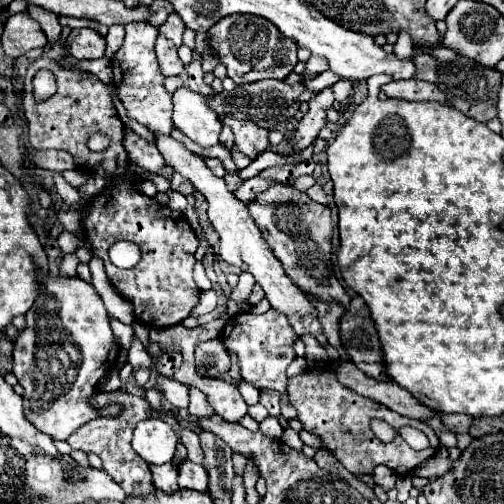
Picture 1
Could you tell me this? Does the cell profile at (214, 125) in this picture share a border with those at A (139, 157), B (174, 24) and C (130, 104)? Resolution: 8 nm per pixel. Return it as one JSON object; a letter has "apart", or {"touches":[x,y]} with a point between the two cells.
{"A":"apart","B":"apart","C":{"touches":[171,110]}}

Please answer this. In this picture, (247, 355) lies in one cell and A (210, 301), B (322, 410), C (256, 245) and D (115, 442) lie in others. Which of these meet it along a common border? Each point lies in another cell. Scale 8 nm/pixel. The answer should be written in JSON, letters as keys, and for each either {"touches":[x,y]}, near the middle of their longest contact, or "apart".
{"A":"apart","B":{"touches":[286,386]},"C":{"touches":[287,319]},"D":"apart"}

